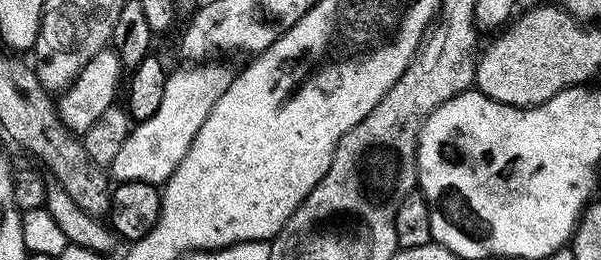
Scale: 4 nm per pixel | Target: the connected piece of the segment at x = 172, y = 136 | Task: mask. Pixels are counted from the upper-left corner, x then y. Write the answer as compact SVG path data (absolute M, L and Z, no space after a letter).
M197 63L183 67L187 69L172 70L168 74L164 98L161 99L156 114L145 121L138 122L130 130L121 150L109 166L110 176L116 182L147 182L159 187L166 184L168 179L172 177L173 171L180 166L181 160L188 153L188 149L192 145L193 139L196 138L198 131L200 131L202 123L205 123L205 119L209 117L209 112L216 106L217 100L225 93L231 82L233 76L231 71L228 71L225 67L211 64L215 63Z

